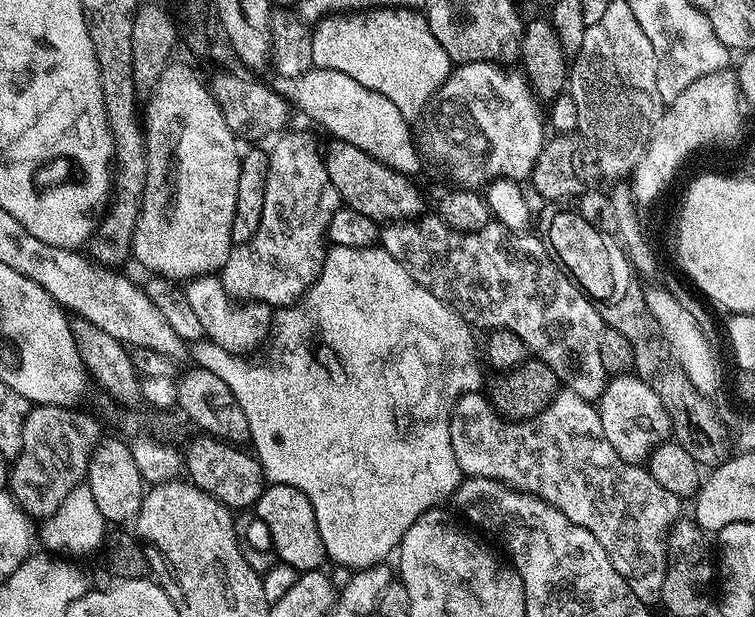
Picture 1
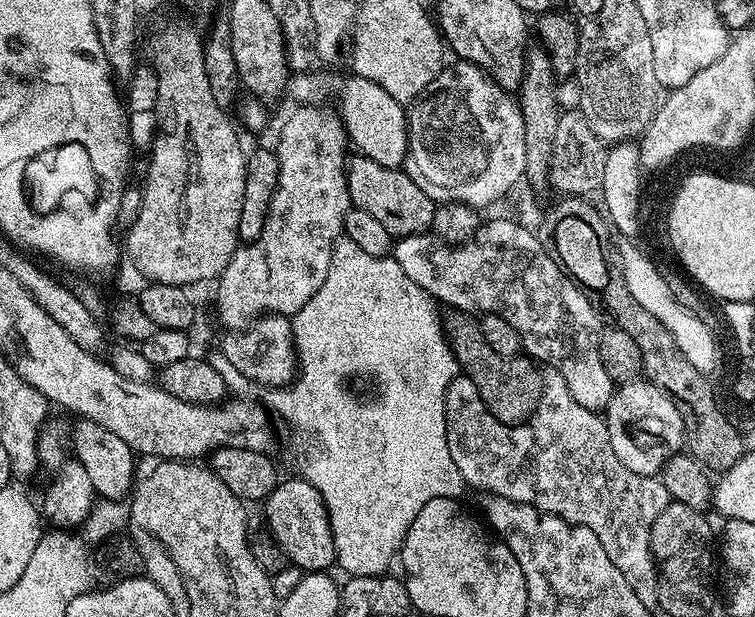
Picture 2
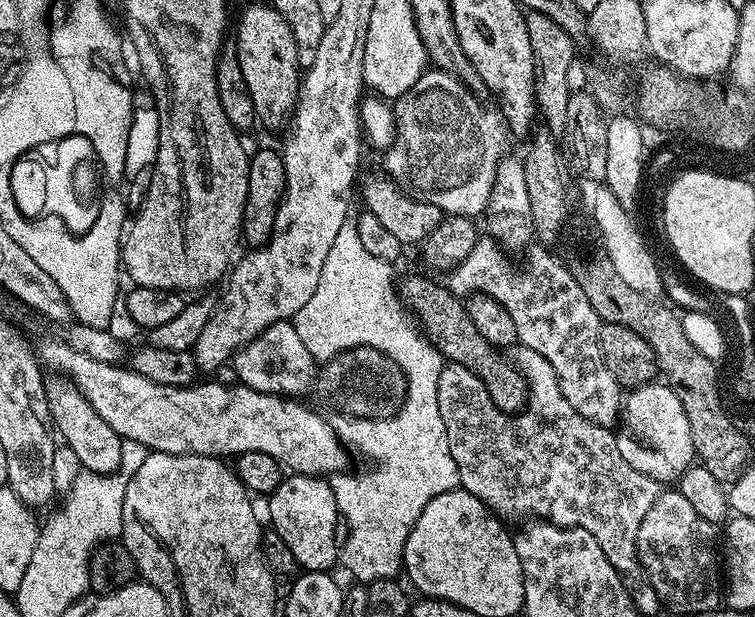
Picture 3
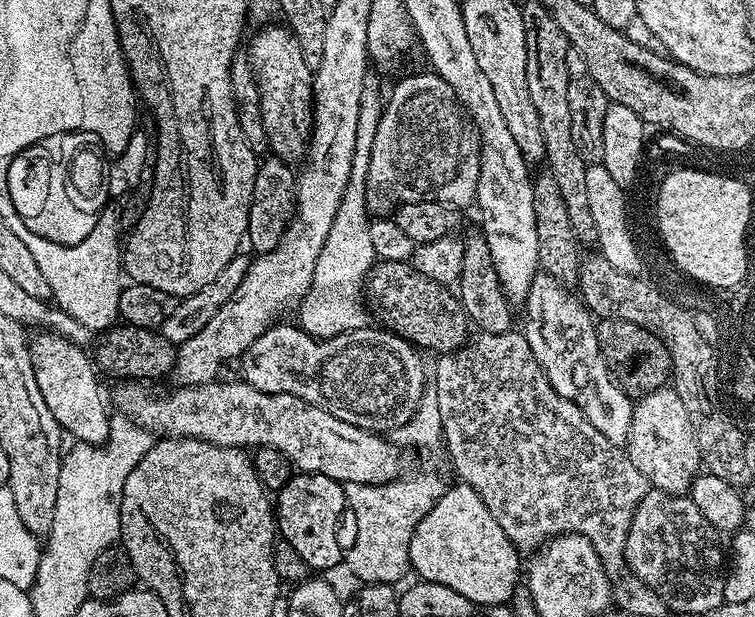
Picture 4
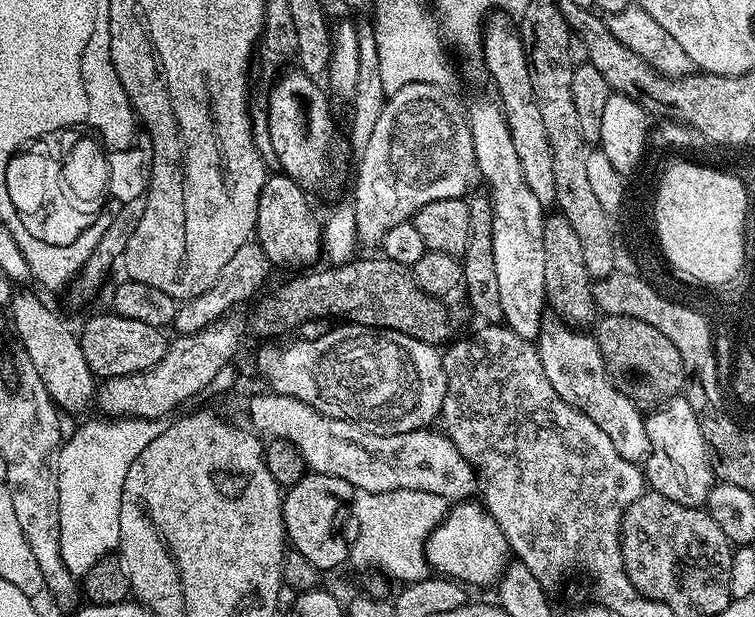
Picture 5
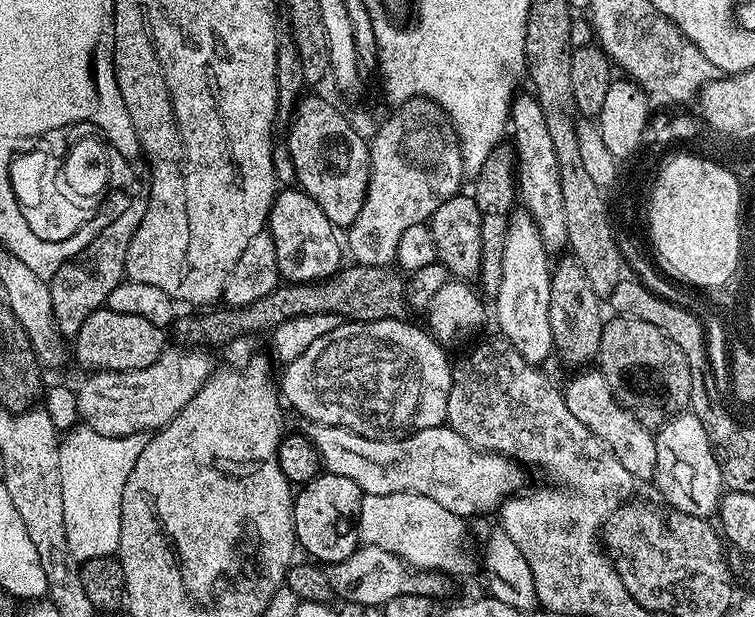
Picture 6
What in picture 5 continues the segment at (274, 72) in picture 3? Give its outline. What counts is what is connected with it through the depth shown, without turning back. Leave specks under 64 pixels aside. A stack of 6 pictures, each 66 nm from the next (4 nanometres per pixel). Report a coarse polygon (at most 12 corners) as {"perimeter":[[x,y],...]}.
{"perimeter":[[299,70],[268,92],[279,171],[309,193],[349,179],[330,96]]}

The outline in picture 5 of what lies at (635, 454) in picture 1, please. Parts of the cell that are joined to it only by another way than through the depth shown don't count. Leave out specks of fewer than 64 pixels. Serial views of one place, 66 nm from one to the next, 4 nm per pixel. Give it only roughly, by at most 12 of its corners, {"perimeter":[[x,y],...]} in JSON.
{"perimeter":[[690,402],[644,421],[651,491],[704,508],[714,483]]}

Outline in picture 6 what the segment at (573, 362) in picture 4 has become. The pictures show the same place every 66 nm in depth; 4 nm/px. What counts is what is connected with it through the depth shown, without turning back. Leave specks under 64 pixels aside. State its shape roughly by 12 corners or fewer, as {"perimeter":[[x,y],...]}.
{"perimeter":[[599,370],[562,388],[570,414],[633,481],[656,474],[655,435]]}

